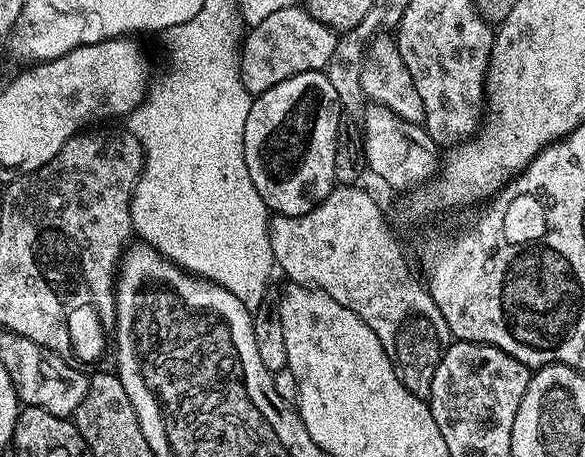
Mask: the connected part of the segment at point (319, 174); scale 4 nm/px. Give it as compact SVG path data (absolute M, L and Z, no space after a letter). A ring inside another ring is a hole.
M323 71L294 74L294 78L278 82L278 86L259 93L253 99L250 114L246 114L244 131L246 170L250 170L250 182L254 182L254 190L262 194L262 202L273 213L282 216L306 214L319 206L337 187L334 154L341 119L339 96Z

